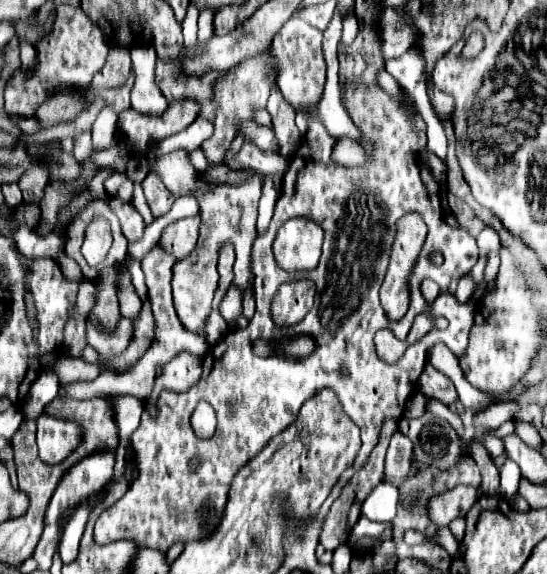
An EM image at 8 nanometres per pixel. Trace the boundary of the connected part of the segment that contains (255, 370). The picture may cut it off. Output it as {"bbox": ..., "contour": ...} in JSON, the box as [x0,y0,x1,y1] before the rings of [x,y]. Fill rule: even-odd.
{"bbox":[94,17,478,551],"contour":[[[292,17],[274,35],[270,43],[270,57],[276,63],[276,83],[282,89],[284,97],[294,105],[294,109],[310,109],[312,119],[308,133],[304,135],[290,163],[294,175],[288,179],[284,177],[282,181],[282,195],[276,201],[270,227],[266,235],[254,241],[252,269],[254,275],[262,273],[262,281],[254,281],[252,285],[256,297],[256,313],[246,329],[230,331],[206,353],[202,363],[202,377],[190,391],[182,393],[180,399],[176,395],[174,407],[172,403],[162,405],[162,399],[158,399],[156,417],[152,417],[148,409],[144,409],[140,427],[132,435],[136,477],[130,483],[128,491],[98,517],[94,525],[94,541],[100,545],[118,539],[130,539],[136,545],[168,551],[168,547],[178,541],[190,543],[208,537],[224,517],[230,483],[240,471],[240,467],[244,467],[252,457],[256,457],[272,437],[284,431],[298,415],[302,401],[310,399],[320,389],[332,389],[338,395],[344,413],[350,415],[350,419],[362,431],[362,449],[352,467],[340,479],[350,481],[350,477],[360,470],[360,467],[364,467],[370,451],[376,447],[384,419],[402,417],[406,401],[412,395],[412,389],[416,389],[416,381],[426,363],[428,349],[440,341],[456,341],[456,349],[452,349],[452,353],[460,357],[468,345],[474,305],[458,303],[456,297],[448,293],[448,285],[456,273],[468,273],[472,269],[472,265],[478,261],[478,247],[476,239],[466,229],[454,229],[444,221],[444,209],[438,191],[430,191],[430,187],[424,183],[424,177],[420,173],[426,171],[420,159],[420,151],[426,145],[424,121],[416,115],[414,107],[410,109],[410,113],[402,111],[398,101],[380,87],[344,87],[344,105],[350,117],[366,135],[366,139],[376,143],[376,149],[368,151],[370,155],[374,155],[372,165],[338,165],[330,159],[334,137],[326,133],[324,125],[314,115],[314,107],[320,101],[326,81],[322,31],[310,27],[300,17]],[[358,197],[364,197],[364,205],[368,211],[358,211]],[[408,211],[418,211],[428,225],[428,237],[420,253],[422,271],[418,271],[416,277],[416,299],[410,299],[408,315],[416,317],[424,311],[432,311],[432,317],[450,317],[450,325],[446,331],[432,329],[420,341],[410,345],[400,361],[388,365],[376,355],[374,349],[374,333],[390,325],[390,319],[386,317],[378,301],[378,287],[388,267],[396,219]],[[298,215],[314,219],[324,229],[324,253],[316,269],[288,273],[276,265],[276,259],[272,255],[272,239],[276,237],[278,227]],[[434,249],[440,249],[444,253],[444,263],[438,267],[428,261],[428,255]],[[304,277],[312,279],[318,285],[318,297],[310,313],[296,327],[288,327],[286,333],[310,335],[316,341],[316,351],[306,361],[256,357],[252,353],[252,341],[256,337],[286,337],[286,333],[280,333],[280,329],[274,325],[270,311],[276,291],[280,289],[280,285]],[[424,277],[434,279],[436,283],[444,283],[442,297],[436,297],[432,303],[420,297],[420,281]],[[340,365],[346,365],[350,373],[348,377],[340,377]],[[198,401],[212,403],[218,417],[216,433],[210,439],[198,439],[190,427],[190,413],[194,411]],[[228,405],[234,407],[234,415],[228,415]],[[192,459],[200,461],[200,469],[190,469]]]}

